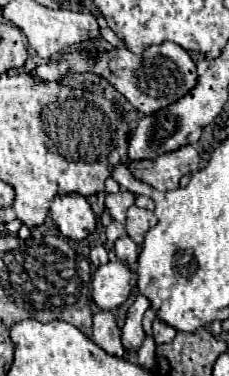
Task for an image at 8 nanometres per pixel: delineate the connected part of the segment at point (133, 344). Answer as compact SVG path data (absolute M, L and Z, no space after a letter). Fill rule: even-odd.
M138 295L134 305L128 309L128 317L126 317L126 325L122 327L122 343L126 349L138 351L142 341L144 341L144 331L142 331L142 315L144 311L150 307L150 299L146 299L144 295Z

